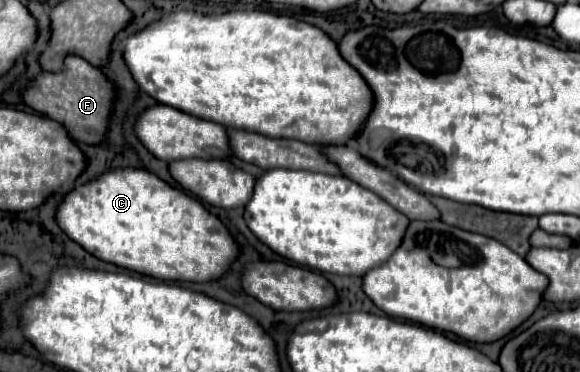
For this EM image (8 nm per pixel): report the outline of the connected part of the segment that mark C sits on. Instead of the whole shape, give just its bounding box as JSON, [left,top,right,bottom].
[56,169,240,281]

